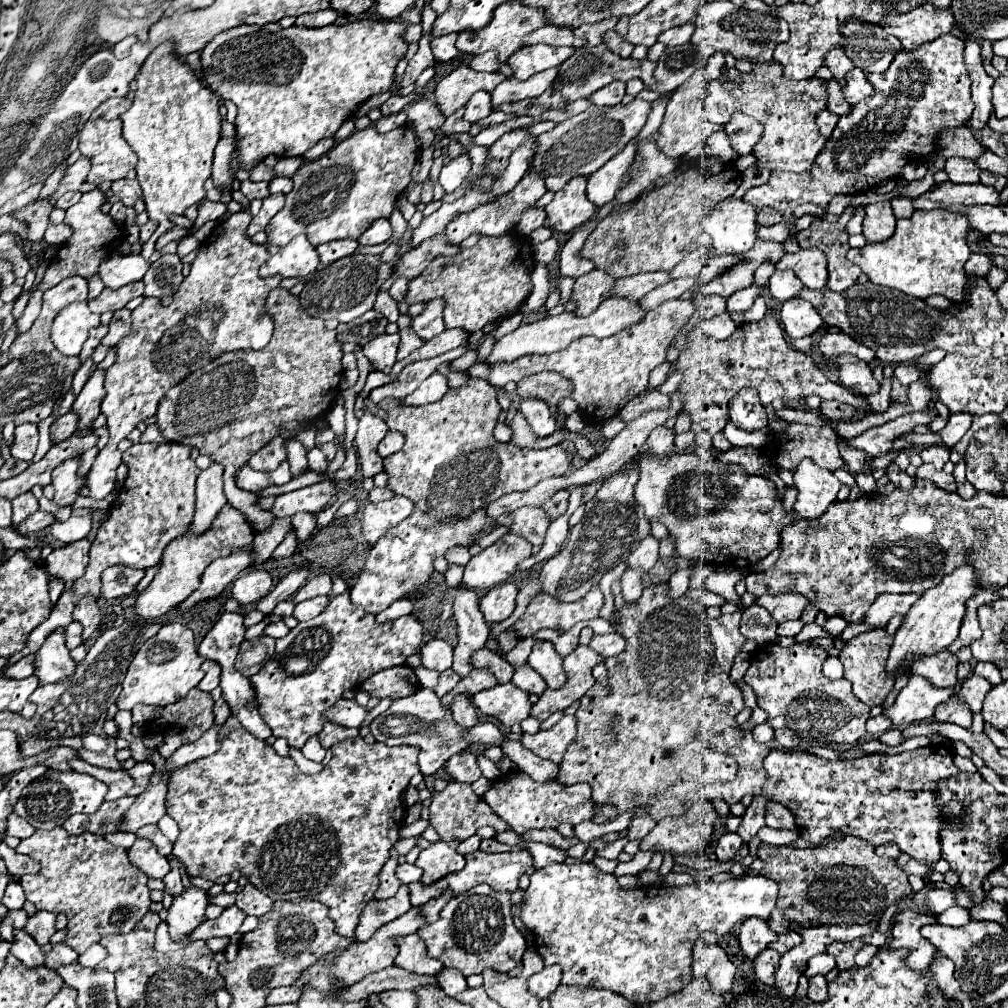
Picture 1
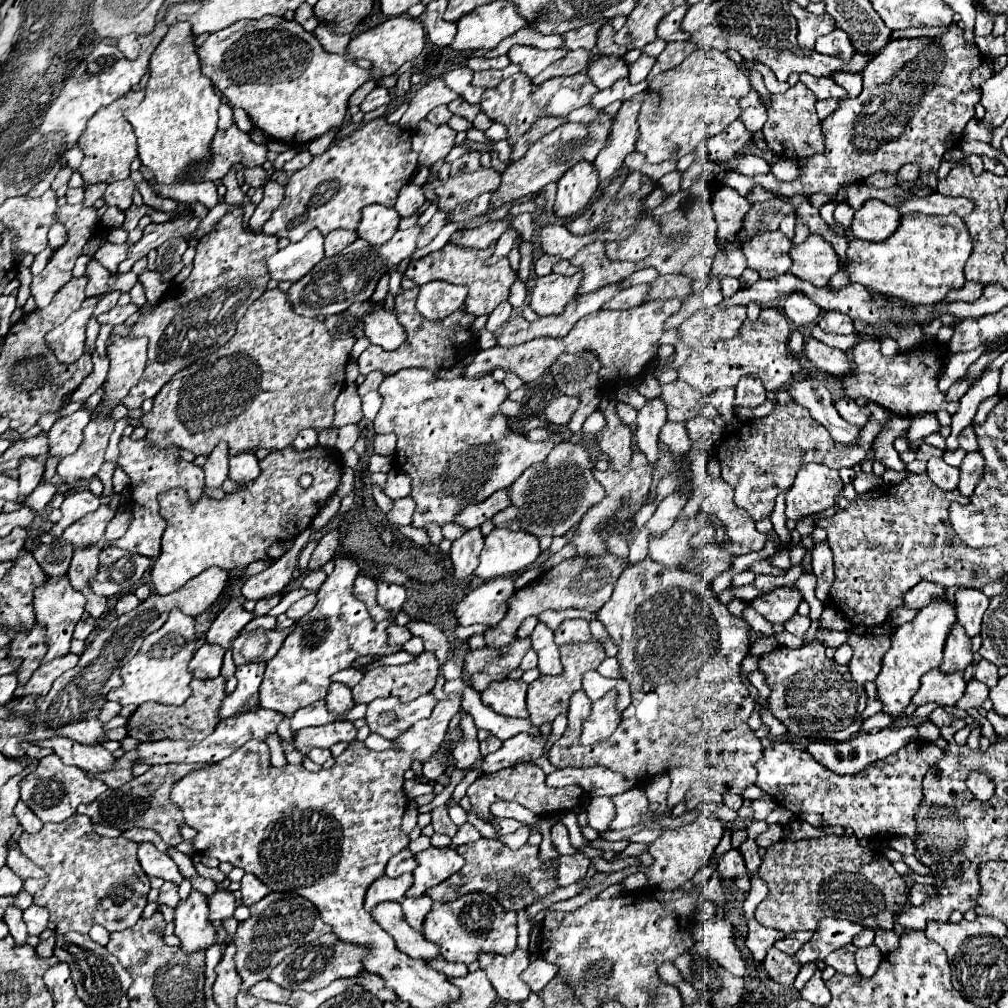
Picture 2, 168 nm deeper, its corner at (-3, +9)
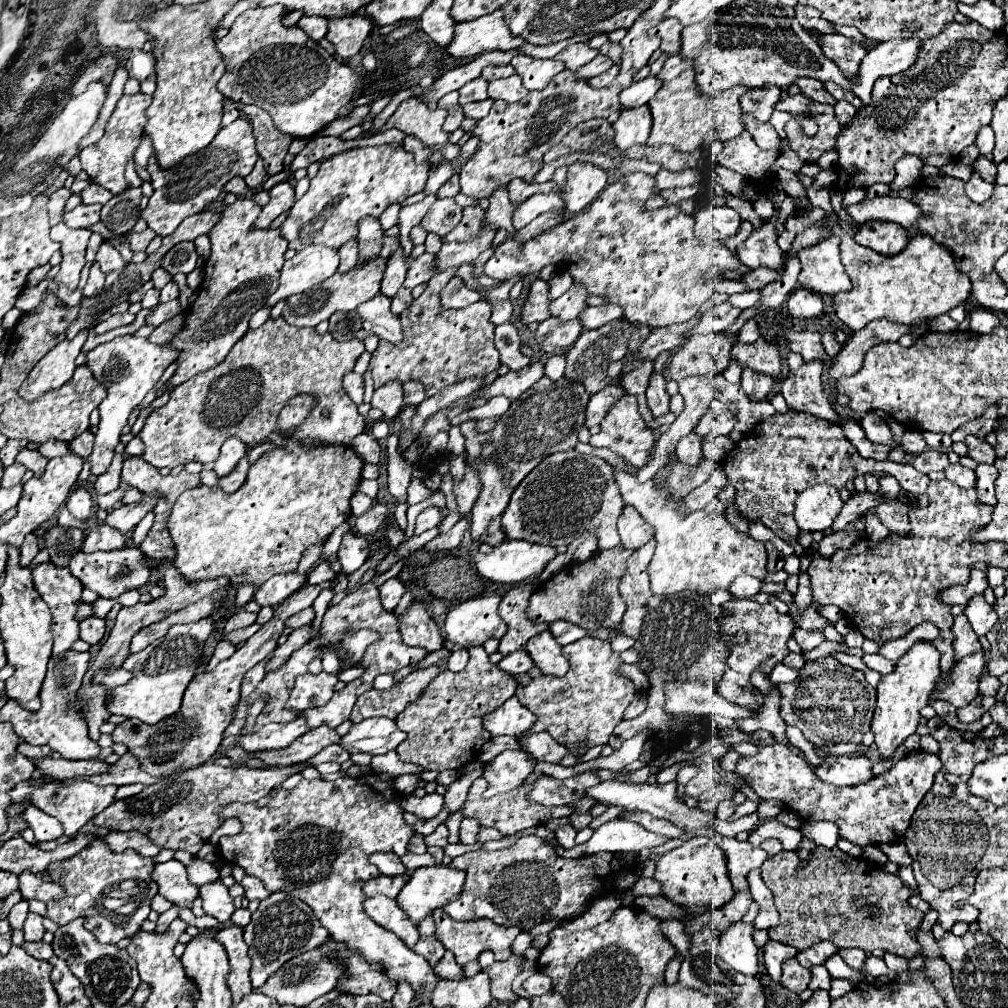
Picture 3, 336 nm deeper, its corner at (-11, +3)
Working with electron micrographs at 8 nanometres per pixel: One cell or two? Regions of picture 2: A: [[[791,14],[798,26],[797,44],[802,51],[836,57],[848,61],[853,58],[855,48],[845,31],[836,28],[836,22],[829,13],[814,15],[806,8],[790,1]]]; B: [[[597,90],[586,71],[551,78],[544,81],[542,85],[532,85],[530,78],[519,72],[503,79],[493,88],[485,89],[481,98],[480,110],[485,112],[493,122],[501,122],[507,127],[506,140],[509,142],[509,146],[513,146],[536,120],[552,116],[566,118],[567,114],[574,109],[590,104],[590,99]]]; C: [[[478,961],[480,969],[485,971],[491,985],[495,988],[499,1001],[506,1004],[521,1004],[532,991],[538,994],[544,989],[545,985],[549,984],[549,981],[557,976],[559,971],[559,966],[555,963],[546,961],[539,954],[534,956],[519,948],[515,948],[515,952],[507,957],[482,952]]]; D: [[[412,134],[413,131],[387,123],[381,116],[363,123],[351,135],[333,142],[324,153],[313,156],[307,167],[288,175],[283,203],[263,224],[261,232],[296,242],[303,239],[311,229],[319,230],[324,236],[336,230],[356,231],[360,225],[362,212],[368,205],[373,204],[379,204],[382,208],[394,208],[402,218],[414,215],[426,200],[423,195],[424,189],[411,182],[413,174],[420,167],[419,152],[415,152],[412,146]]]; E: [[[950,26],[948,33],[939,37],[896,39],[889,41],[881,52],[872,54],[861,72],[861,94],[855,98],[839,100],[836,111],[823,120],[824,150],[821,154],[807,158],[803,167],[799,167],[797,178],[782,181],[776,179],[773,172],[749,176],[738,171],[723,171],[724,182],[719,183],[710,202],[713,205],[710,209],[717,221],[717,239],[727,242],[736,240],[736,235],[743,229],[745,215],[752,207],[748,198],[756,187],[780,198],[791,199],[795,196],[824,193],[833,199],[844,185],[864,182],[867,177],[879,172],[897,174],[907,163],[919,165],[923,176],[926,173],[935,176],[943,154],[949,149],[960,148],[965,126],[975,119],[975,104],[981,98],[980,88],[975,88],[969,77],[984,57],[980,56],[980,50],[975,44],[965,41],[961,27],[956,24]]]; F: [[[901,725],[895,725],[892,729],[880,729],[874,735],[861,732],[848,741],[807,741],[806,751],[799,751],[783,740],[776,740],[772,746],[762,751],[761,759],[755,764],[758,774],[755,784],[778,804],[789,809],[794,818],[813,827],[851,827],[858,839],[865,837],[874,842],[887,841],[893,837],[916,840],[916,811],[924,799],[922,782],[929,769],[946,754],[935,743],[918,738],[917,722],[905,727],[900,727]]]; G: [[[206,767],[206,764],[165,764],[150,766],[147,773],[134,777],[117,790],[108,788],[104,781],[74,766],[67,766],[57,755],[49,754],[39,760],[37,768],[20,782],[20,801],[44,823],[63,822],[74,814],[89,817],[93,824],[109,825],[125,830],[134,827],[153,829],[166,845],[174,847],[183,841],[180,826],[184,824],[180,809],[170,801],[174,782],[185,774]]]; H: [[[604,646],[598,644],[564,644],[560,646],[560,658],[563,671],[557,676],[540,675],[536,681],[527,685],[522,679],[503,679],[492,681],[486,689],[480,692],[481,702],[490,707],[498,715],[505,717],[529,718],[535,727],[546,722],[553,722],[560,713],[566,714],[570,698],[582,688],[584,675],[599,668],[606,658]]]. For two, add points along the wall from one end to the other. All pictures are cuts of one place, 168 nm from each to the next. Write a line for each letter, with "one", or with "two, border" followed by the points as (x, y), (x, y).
A: two, border (836, 28), (820, 36), (814, 44), (814, 49)
B: one
C: two, border (534, 956), (519, 976), (531, 991)
D: two, border (410, 182), (407, 182), (397, 193), (394, 207)
E: two, border (723, 183), (731, 186), (747, 199)
F: two, border (917, 738), (910, 740), (891, 755), (875, 760), (851, 773), (834, 772), (806, 751)
G: two, border (108, 790), (91, 802), (81, 803), (76, 808), (76, 813)
H: two, border (528, 685), (525, 695), (525, 707), (528, 716)

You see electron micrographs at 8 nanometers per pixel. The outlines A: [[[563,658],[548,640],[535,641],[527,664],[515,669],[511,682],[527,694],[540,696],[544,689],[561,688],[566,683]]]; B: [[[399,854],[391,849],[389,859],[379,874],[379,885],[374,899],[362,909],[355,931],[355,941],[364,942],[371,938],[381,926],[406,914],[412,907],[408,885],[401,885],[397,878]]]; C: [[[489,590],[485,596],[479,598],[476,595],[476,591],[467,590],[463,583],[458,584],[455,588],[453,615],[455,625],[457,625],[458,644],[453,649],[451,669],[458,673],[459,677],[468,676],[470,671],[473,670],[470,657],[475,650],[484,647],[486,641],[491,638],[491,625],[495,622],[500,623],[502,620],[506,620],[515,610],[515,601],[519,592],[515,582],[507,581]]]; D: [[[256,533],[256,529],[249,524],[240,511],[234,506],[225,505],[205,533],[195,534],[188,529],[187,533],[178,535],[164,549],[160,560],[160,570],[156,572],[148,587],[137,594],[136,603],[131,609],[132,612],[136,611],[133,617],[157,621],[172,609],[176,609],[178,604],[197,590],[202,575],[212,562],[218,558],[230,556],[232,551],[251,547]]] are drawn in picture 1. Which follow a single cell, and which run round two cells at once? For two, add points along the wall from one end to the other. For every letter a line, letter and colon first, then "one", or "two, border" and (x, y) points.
A: two, border (527, 664), (542, 678), (548, 687)
B: two, border (400, 884), (393, 895), (387, 898), (374, 899)
C: two, border (479, 598), (477, 606), (484, 620), (490, 625)
D: one

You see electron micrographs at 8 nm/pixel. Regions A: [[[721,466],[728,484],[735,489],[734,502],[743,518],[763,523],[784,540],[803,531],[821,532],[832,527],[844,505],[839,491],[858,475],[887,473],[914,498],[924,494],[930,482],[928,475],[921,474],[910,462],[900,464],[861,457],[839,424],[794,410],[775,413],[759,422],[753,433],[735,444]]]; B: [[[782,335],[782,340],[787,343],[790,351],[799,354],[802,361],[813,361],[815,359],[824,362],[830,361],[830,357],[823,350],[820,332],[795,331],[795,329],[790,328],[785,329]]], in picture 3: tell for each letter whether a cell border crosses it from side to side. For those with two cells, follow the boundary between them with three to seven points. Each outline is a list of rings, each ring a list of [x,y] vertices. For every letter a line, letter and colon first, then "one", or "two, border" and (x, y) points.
A: two, border (838, 491), (832, 485), (817, 483), (807, 487), (796, 498), (793, 518), (800, 531)
B: one

